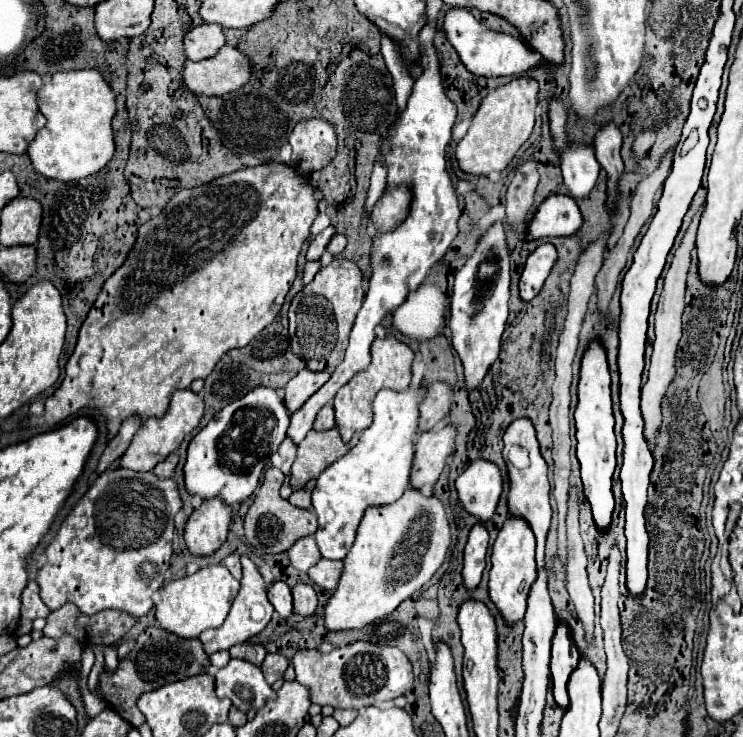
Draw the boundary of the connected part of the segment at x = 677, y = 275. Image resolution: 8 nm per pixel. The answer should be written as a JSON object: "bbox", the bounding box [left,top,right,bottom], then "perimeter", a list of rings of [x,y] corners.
{"bbox":[641,212,699,450],"perimeter":[[[699,212],[695,214],[681,246],[675,252],[675,258],[671,262],[671,268],[665,276],[665,288],[659,300],[659,308],[655,314],[655,342],[653,342],[653,356],[651,356],[651,368],[649,368],[649,380],[647,384],[641,388],[641,412],[645,418],[645,438],[649,442],[649,448],[655,450],[657,448],[657,436],[659,436],[659,428],[663,424],[663,400],[667,398],[667,390],[675,378],[675,364],[677,364],[677,344],[681,340],[681,314],[685,308],[685,280],[687,280],[687,272],[691,266],[691,250],[695,246],[695,234],[697,234],[697,226],[699,226]]]}

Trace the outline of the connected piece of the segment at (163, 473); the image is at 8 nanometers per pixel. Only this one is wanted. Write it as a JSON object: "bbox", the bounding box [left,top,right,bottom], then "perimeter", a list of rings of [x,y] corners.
{"bbox":[153,454,179,478],"perimeter":[[[169,454],[163,462],[159,462],[159,464],[153,468],[153,472],[155,472],[159,478],[171,478],[177,462],[179,462],[179,456],[177,456],[177,454]]]}

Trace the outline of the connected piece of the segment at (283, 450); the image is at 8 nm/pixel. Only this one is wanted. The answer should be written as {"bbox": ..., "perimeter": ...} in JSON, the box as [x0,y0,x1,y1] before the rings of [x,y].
{"bbox":[279,438,297,474],"perimeter":[[[285,438],[283,444],[279,446],[279,454],[283,458],[283,466],[281,466],[281,472],[289,474],[291,472],[291,464],[295,460],[295,450],[297,450],[297,444],[291,442],[291,438]]]}

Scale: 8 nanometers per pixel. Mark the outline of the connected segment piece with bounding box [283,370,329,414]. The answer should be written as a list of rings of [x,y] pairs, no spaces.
[[[301,370],[285,386],[285,398],[283,398],[283,402],[285,402],[287,412],[295,414],[327,380],[329,380],[329,372]]]

